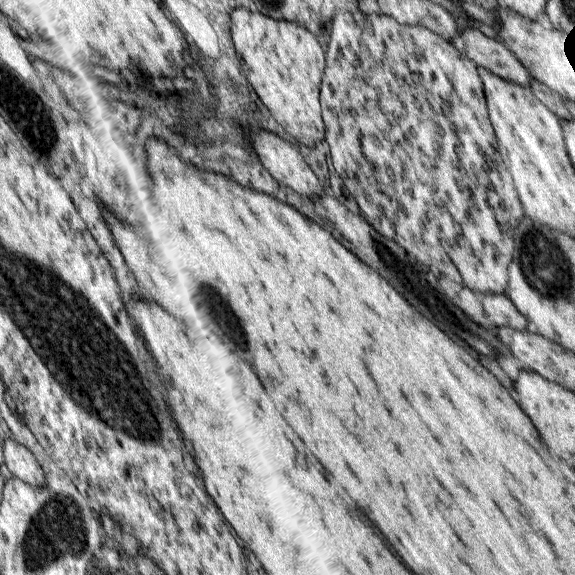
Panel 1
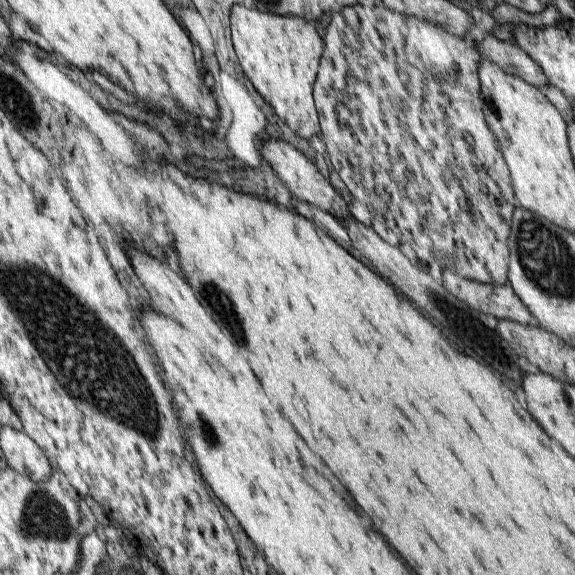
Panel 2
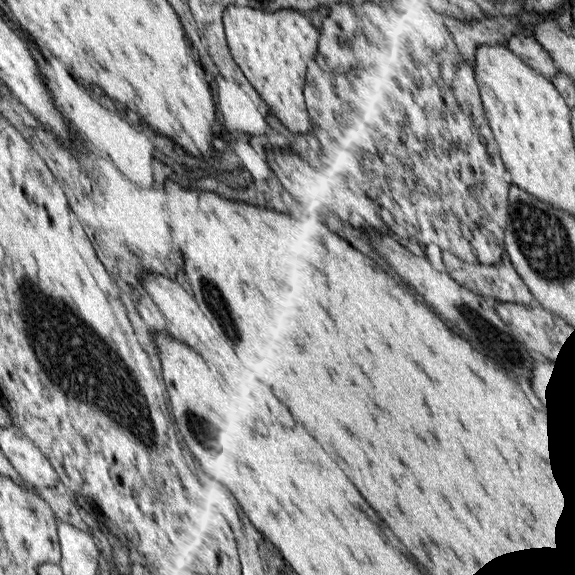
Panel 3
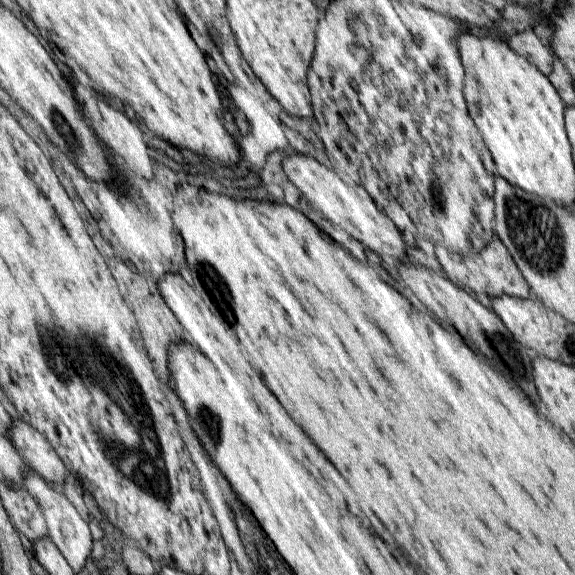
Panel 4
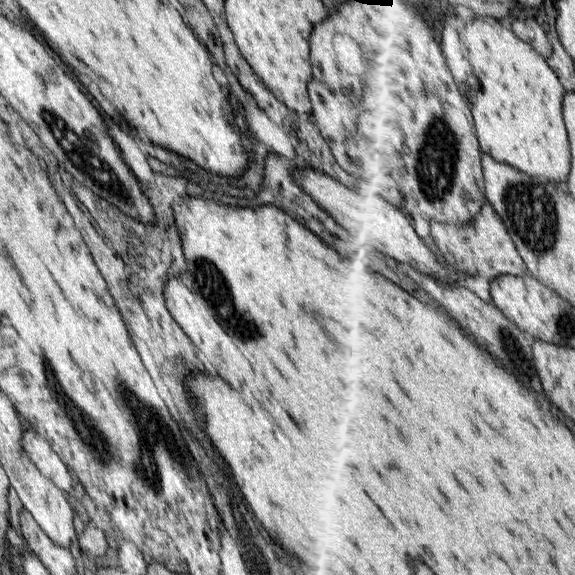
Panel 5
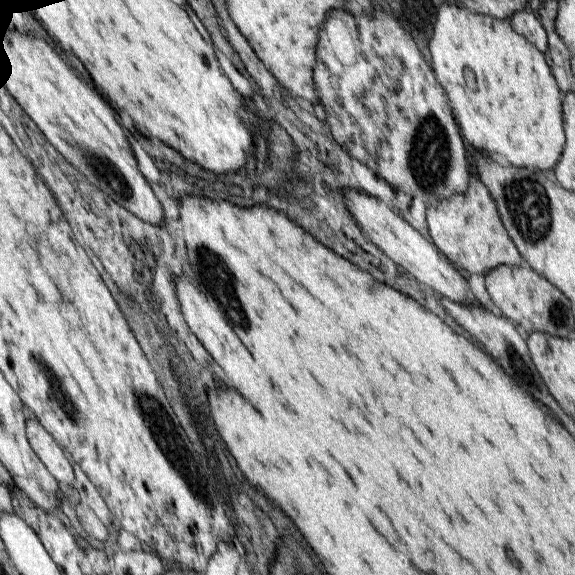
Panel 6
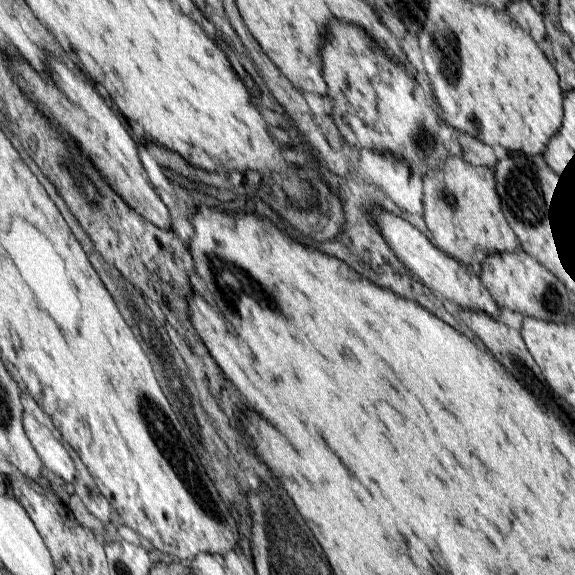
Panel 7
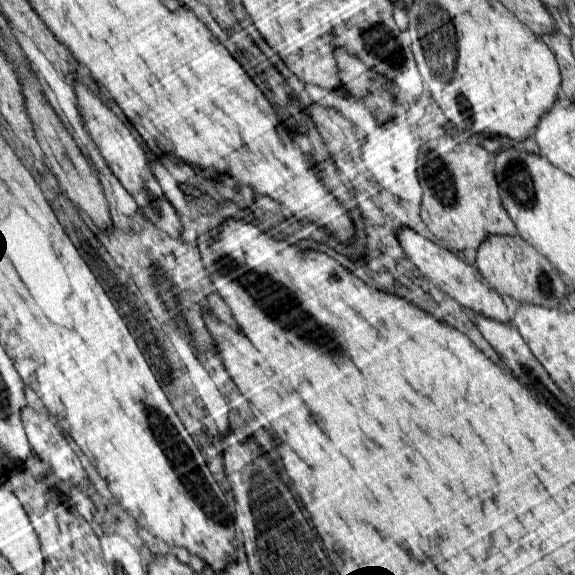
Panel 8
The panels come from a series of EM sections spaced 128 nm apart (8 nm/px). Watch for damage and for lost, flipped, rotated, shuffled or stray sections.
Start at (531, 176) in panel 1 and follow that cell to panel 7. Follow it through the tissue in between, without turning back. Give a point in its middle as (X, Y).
(494, 82)

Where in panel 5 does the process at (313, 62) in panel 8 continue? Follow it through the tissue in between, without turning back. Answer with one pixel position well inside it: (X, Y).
(273, 28)

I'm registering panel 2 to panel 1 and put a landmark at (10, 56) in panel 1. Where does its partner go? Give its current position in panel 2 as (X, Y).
(7, 51)

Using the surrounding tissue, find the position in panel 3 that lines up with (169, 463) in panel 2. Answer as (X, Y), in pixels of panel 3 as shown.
(166, 469)

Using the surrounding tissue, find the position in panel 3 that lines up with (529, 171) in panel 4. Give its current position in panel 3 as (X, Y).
(532, 165)

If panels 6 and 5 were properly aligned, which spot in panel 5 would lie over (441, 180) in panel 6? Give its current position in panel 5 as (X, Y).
(442, 175)

